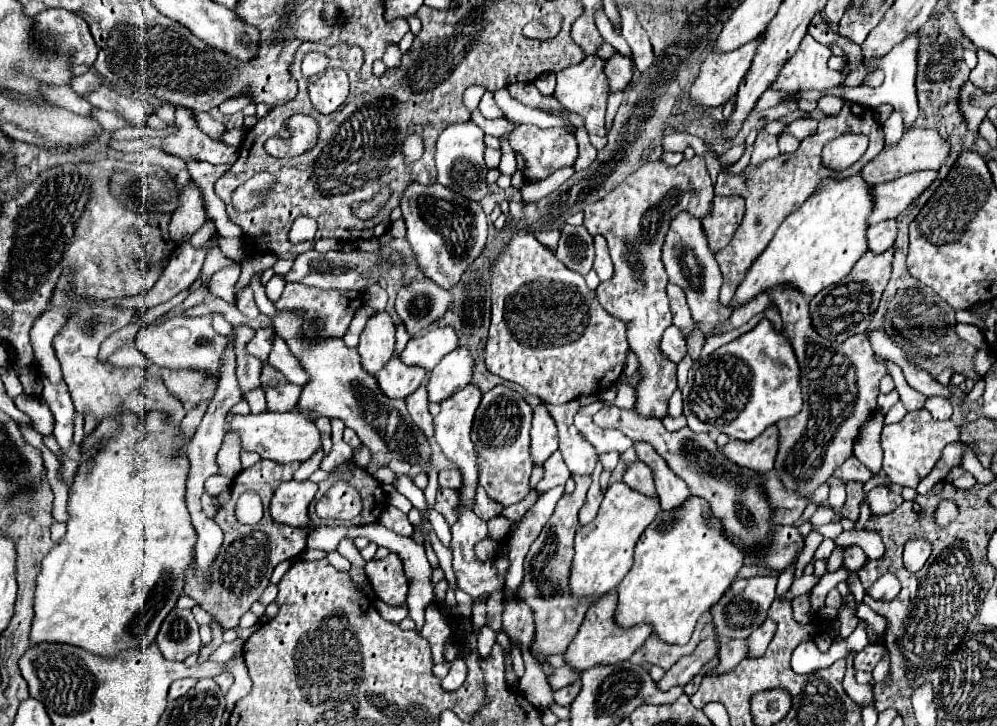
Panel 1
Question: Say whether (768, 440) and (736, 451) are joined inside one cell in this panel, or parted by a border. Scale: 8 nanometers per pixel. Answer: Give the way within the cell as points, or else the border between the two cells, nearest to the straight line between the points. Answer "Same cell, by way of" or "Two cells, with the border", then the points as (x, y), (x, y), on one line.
Same cell, by way of (753, 450)

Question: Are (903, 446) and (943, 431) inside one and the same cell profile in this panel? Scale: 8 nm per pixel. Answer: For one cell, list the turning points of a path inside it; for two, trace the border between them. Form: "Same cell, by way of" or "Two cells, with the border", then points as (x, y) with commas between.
Same cell, by way of (924, 438)

